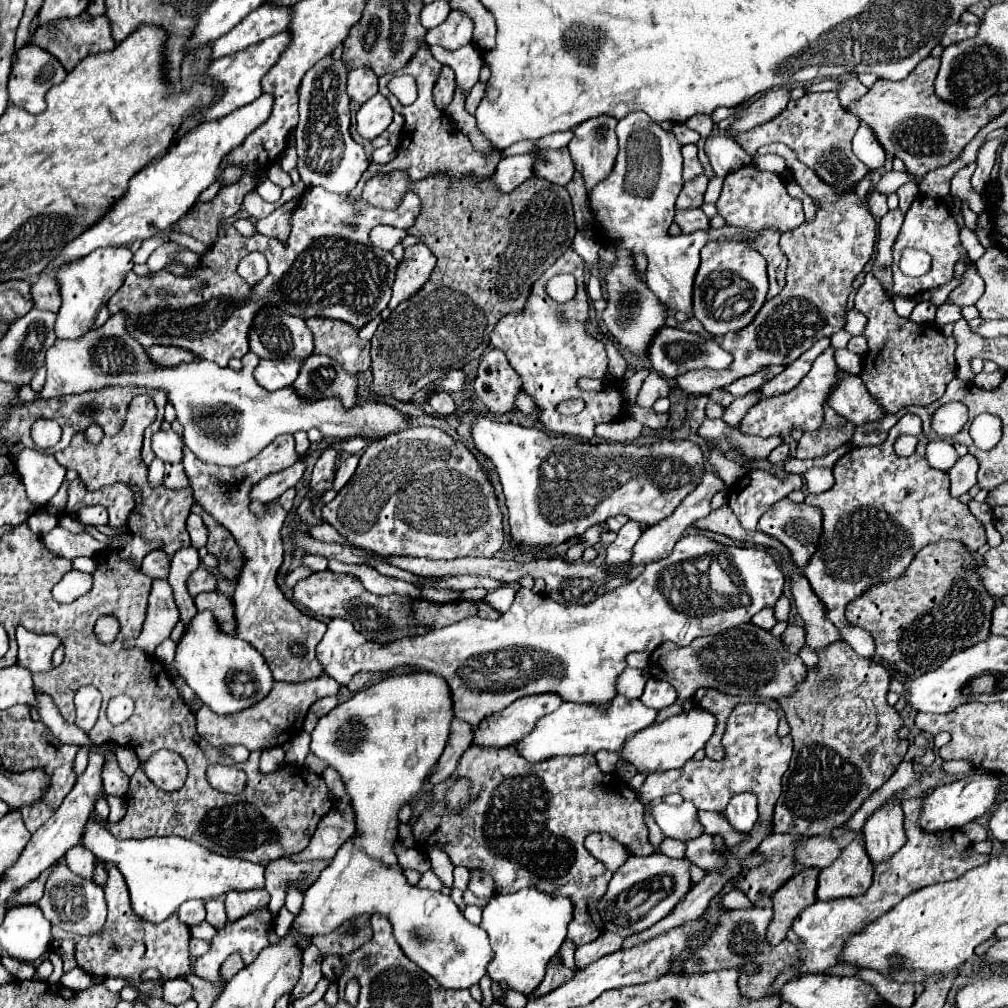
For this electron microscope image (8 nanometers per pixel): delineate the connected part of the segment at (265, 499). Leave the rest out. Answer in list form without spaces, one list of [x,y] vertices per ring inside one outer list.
[[[301,457],[293,467],[265,477],[249,493],[251,499],[253,501],[261,501],[261,503],[269,503],[271,499],[277,499],[281,493],[285,493],[287,489],[295,487],[295,483],[303,477],[305,467],[307,467],[307,457]]]

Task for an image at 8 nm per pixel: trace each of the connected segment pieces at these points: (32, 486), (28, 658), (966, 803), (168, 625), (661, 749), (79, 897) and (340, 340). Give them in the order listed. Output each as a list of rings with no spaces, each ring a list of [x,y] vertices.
[[[35,449],[19,451],[15,469],[21,475],[29,499],[39,507],[43,507],[65,481],[65,467],[61,467],[53,455]]]
[[[19,626],[16,629],[16,641],[19,645],[17,665],[27,667],[31,673],[51,671],[51,655],[59,647],[59,639],[53,635],[37,635]]]
[[[973,773],[967,775],[965,779],[959,779],[955,783],[937,787],[935,791],[931,791],[925,799],[923,799],[923,807],[921,807],[921,815],[919,815],[919,827],[923,831],[935,833],[935,831],[945,831],[945,829],[959,829],[965,823],[971,823],[973,819],[981,817],[983,813],[987,813],[997,799],[999,793],[999,779],[987,773]]]
[[[153,581],[153,589],[149,595],[149,613],[143,623],[143,631],[137,637],[137,645],[145,649],[149,655],[155,653],[155,647],[165,641],[171,629],[179,621],[179,609],[173,599],[173,589],[167,581]]]
[[[693,707],[689,713],[679,713],[675,717],[669,717],[663,723],[653,723],[645,727],[645,731],[637,731],[631,739],[625,741],[625,749],[621,749],[621,759],[635,765],[639,773],[657,773],[657,771],[671,771],[683,767],[699,749],[705,747],[709,737],[713,735],[715,717],[701,709]]]
[[[63,859],[51,867],[49,879],[45,883],[45,895],[39,901],[39,907],[53,925],[71,933],[79,933],[79,935],[97,933],[99,929],[103,929],[105,917],[107,917],[107,903],[103,897],[103,887],[99,887],[91,879],[75,875]]]
[[[309,319],[307,327],[315,337],[315,353],[337,359],[351,375],[361,375],[371,367],[369,341],[359,339],[357,329],[343,321]]]

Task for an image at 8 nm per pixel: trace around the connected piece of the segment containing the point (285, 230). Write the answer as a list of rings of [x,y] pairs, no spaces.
[[[285,203],[281,205],[277,211],[273,211],[269,217],[257,221],[257,231],[261,235],[269,235],[279,239],[281,243],[285,243],[285,239],[289,239],[289,231],[291,231],[291,215],[293,215],[293,207],[295,203]]]

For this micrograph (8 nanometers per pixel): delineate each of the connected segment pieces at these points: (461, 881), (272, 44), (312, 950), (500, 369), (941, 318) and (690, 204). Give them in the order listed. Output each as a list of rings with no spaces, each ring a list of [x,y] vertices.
[[[455,867],[455,871],[453,871],[453,875],[455,875],[455,883],[453,883],[453,887],[455,889],[461,889],[461,891],[467,891],[469,889],[469,869],[465,869],[465,867]]]
[[[279,33],[279,35],[273,35],[261,43],[257,43],[255,47],[249,47],[245,51],[239,51],[235,55],[229,55],[229,57],[221,57],[217,61],[211,63],[211,67],[207,69],[207,75],[215,81],[219,81],[219,85],[223,87],[223,93],[219,97],[217,103],[213,103],[205,113],[203,113],[203,119],[201,121],[213,121],[213,119],[221,119],[225,115],[229,115],[231,111],[247,105],[247,103],[253,103],[259,95],[261,95],[261,79],[263,75],[269,71],[269,67],[273,67],[273,63],[277,63],[279,55],[285,51],[285,47],[289,45],[289,35]]]
[[[309,945],[303,951],[303,961],[301,961],[301,977],[297,981],[297,985],[293,987],[293,1001],[301,999],[305,995],[309,995],[317,983],[321,981],[321,951],[315,945]]]
[[[493,349],[479,363],[473,387],[489,413],[503,415],[515,409],[513,403],[521,391],[521,377],[509,365],[505,353]]]
[[[943,303],[939,309],[937,309],[937,319],[935,323],[937,325],[947,325],[947,323],[955,323],[959,321],[963,315],[961,315],[961,309],[951,305],[951,303]]]
[[[701,175],[689,183],[683,185],[679,197],[677,197],[677,209],[697,209],[703,205],[703,195],[707,189],[707,177]]]

